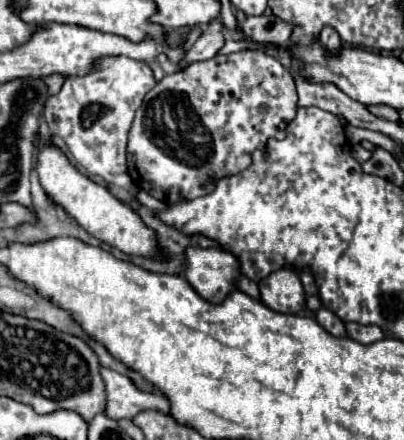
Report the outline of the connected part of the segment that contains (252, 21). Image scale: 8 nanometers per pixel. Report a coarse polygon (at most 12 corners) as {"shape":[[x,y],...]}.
{"shape":[[249,16],[241,24],[257,42],[285,44],[295,26],[275,16]]}

